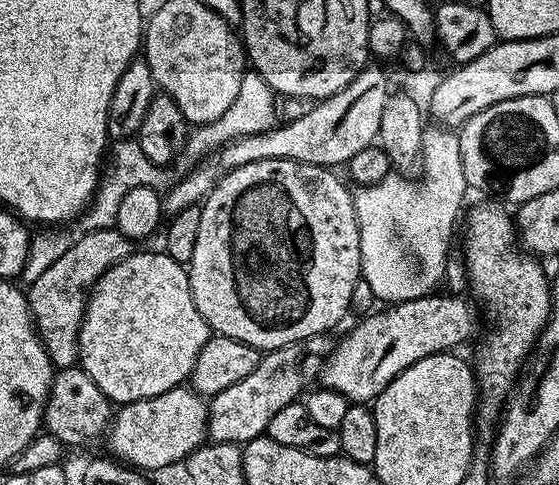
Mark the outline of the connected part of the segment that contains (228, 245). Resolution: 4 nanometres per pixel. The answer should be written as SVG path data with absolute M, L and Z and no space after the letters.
M263 159L259 163L247 163L228 173L205 198L201 205L199 239L195 243L195 255L190 259L187 268L195 307L214 334L239 339L258 351L268 351L284 345L293 345L296 341L305 341L309 337L328 334L330 332L328 329L335 328L344 319L345 313L350 312L351 291L355 291L355 283L362 280L359 227L353 210L353 194L348 188L345 190L346 182L344 180L341 182L333 173L336 172L332 168L323 165L308 165L302 161L283 159Z

